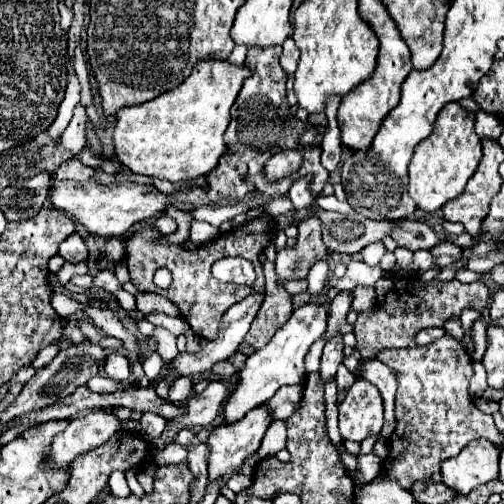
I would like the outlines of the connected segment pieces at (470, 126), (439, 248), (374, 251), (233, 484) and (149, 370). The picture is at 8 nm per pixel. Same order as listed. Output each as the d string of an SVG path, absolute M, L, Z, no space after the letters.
M458 102L446 104L438 120L434 122L434 130L430 138L422 140L414 148L414 158L410 162L410 198L418 204L418 208L426 212L434 212L442 208L448 200L458 198L464 192L468 178L476 172L476 166L482 158L480 138L474 132L474 112L464 110Z
M440 241L436 246L430 249L430 252L435 257L447 255L454 258L459 258L461 256L462 249L448 241Z
M374 242L374 244L366 246L366 250L360 252L362 260L364 260L366 264L370 264L370 266L376 266L384 254L386 254L386 248L384 248L382 242Z
M236 474L236 476L232 476L228 482L226 482L226 486L232 490L232 492L244 492L248 486L252 484L252 480L250 480L250 476L242 476L242 474Z
M157 352L149 354L142 363L146 377L152 381L158 377L163 366L163 359Z

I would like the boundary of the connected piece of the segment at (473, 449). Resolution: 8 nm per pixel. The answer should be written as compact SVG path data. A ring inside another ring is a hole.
M472 440L462 452L442 464L442 482L466 496L472 488L486 484L498 476L500 450L488 440Z

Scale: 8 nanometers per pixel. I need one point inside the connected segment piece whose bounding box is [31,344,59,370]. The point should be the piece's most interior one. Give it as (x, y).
(46, 355)

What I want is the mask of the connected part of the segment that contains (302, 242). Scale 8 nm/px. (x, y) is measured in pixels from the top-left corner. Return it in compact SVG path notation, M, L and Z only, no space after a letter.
M306 218L298 224L298 242L294 248L276 250L276 276L282 282L304 280L314 262L324 260L328 250L322 242L318 218Z

